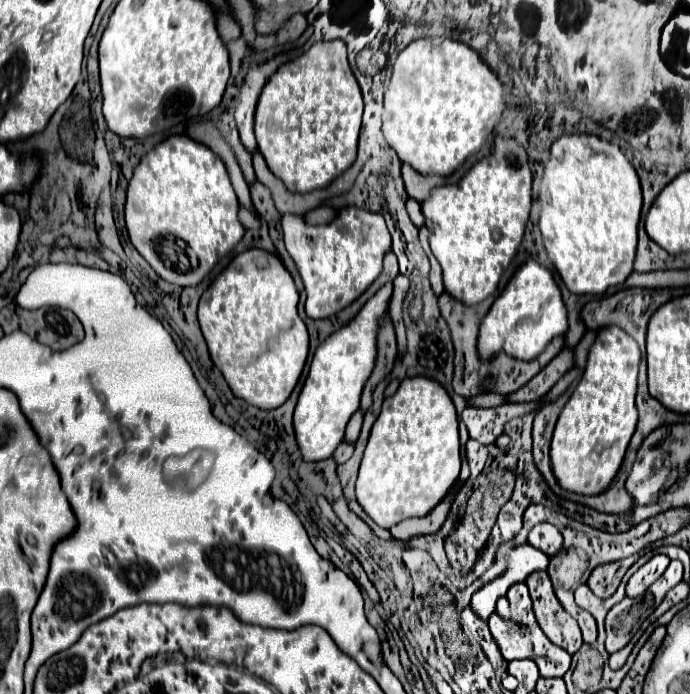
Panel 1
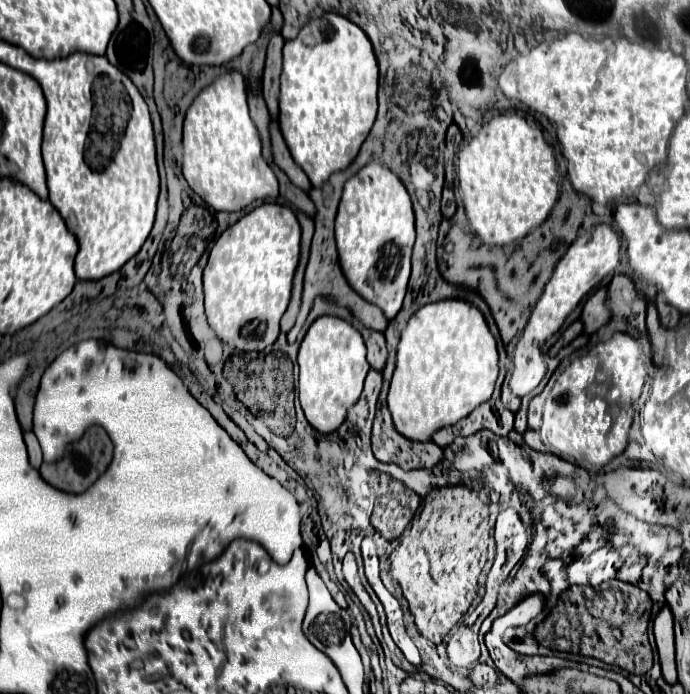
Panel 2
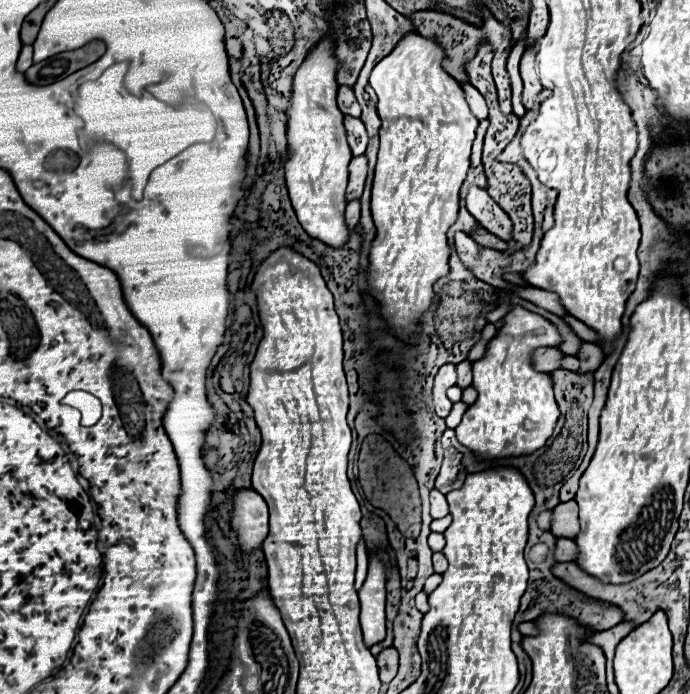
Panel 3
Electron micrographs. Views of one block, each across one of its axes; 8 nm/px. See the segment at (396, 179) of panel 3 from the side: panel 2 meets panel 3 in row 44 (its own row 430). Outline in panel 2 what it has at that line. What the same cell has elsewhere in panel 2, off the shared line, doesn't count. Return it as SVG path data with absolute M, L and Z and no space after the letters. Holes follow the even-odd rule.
M440 300L426 304L416 314L412 314L398 344L396 370L388 390L388 410L394 428L408 440L430 442L434 432L444 426L452 426L452 422L458 422L464 418L464 414L470 414L480 402L484 402L484 398L490 398L496 378L496 340L490 334L482 312L464 300Z

